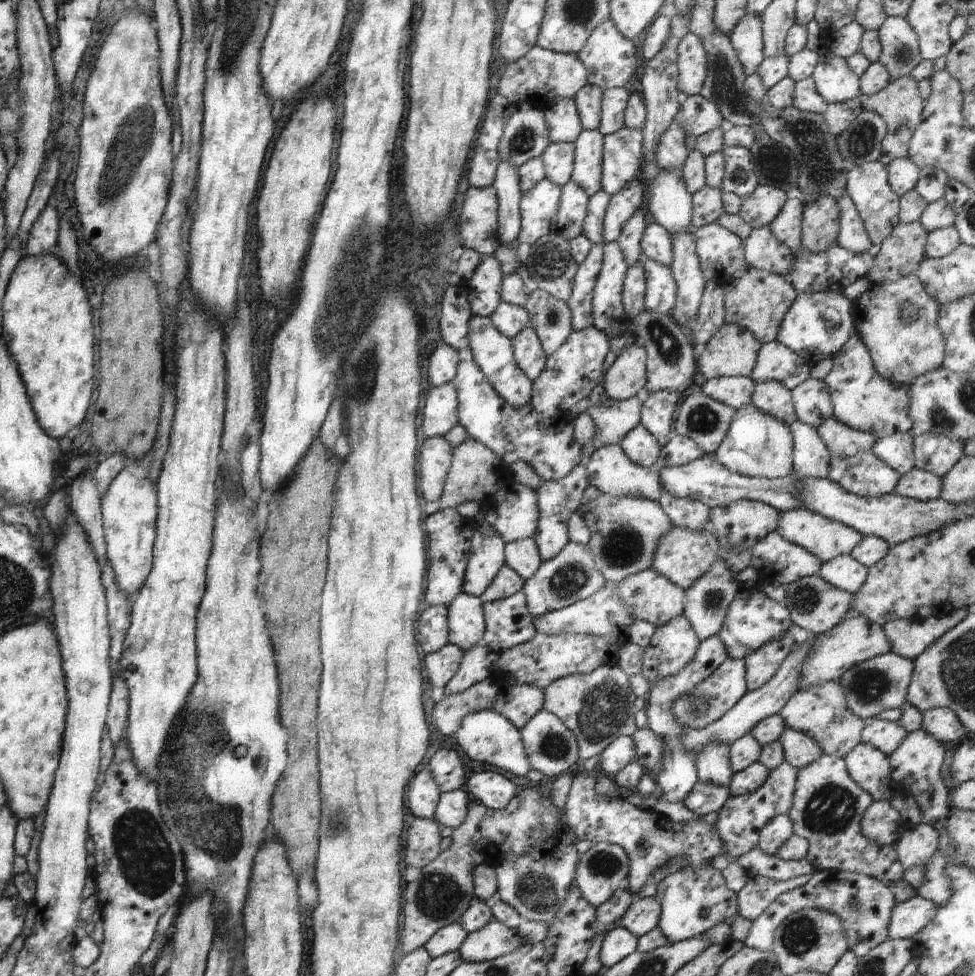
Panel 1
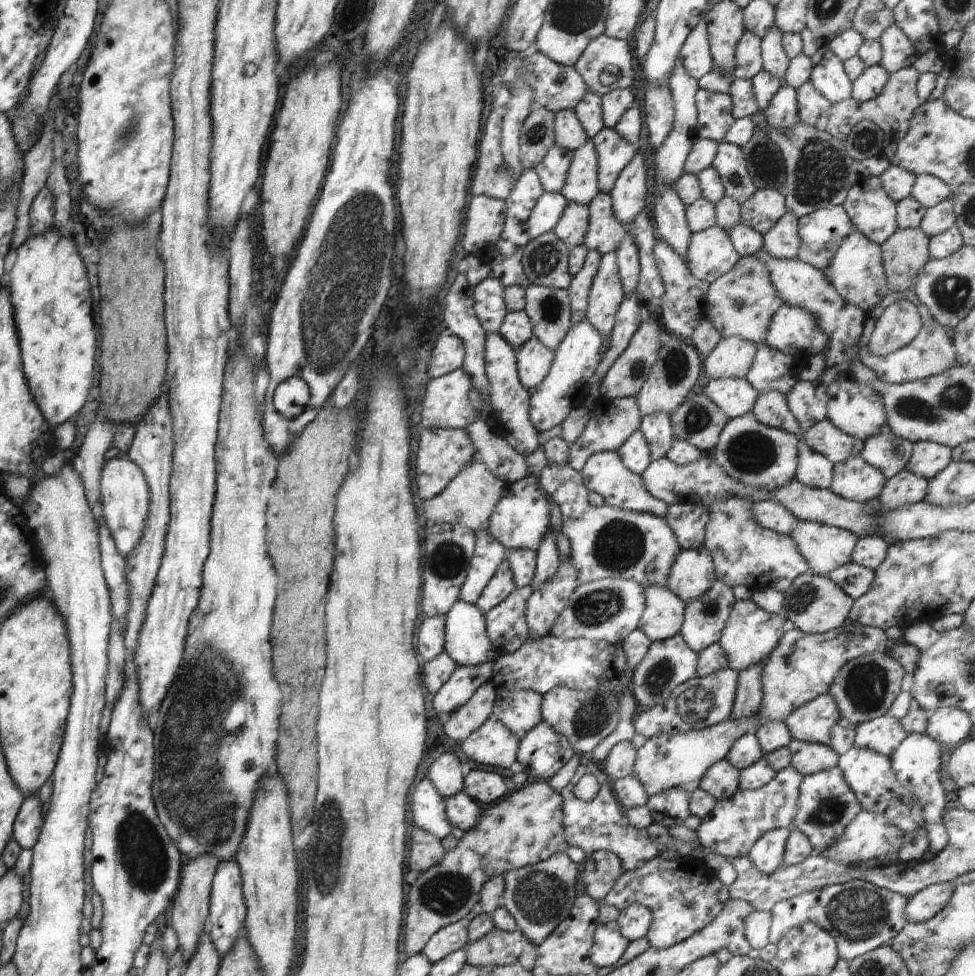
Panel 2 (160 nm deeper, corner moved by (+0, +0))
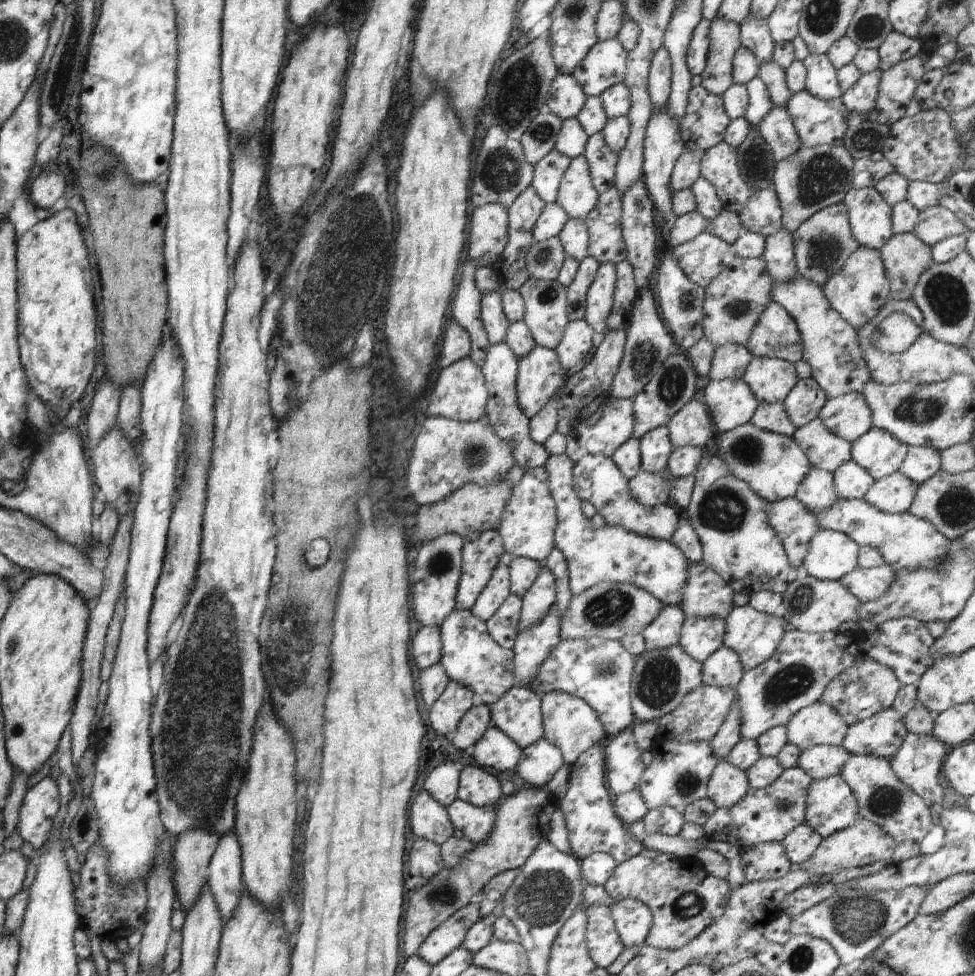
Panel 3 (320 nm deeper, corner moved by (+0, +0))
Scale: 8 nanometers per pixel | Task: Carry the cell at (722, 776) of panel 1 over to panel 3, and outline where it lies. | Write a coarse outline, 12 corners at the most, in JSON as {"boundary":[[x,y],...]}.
{"boundary":[[722,760],[706,797],[717,808],[738,804],[750,788],[745,772]]}

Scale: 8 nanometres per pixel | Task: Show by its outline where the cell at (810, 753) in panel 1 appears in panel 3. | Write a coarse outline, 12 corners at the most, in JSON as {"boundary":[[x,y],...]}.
{"boundary":[[817,745],[802,750],[798,767],[813,780],[842,773],[850,754]]}

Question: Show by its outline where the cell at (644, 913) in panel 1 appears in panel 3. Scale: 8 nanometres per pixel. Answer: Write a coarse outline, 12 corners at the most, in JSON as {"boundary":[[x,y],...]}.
{"boundary":[[630,898],[610,907],[624,947],[645,945],[653,917]]}

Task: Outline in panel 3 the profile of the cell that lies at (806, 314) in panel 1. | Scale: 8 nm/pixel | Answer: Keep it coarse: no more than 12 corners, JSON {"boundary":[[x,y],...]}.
{"boundary":[[772,301],[746,348],[753,356],[802,361],[796,320]]}

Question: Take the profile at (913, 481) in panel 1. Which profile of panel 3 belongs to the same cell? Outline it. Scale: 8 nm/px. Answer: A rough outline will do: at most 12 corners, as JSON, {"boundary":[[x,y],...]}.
{"boundary":[[902,472],[874,482],[864,496],[881,512],[910,510],[920,485]]}

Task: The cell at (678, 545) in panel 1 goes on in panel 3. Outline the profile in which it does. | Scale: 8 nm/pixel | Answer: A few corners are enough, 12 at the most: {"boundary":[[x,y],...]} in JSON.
{"boundary":[[689,562],[680,600],[685,617],[735,606],[732,588],[704,562]]}

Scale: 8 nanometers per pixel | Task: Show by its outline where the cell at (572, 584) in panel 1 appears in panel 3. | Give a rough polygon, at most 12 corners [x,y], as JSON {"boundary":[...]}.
{"boundary":[[554,604],[517,635],[513,675],[530,689],[542,662],[563,642]]}

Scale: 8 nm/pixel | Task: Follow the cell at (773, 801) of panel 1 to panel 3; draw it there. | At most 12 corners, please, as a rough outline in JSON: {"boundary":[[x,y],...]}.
{"boundary":[[802,768],[784,769],[717,808],[704,838],[736,847],[780,842],[804,825]]}

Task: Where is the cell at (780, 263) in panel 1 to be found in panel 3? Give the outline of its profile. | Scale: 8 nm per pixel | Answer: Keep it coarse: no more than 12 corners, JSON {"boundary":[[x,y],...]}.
{"boundary":[[797,275],[772,301],[794,320],[802,361],[831,400],[871,378],[857,329]]}

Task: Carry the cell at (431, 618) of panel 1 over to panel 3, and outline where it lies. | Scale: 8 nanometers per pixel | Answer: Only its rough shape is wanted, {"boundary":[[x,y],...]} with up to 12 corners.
{"boundary":[[425,626],[412,638],[420,670],[441,660],[440,627]]}

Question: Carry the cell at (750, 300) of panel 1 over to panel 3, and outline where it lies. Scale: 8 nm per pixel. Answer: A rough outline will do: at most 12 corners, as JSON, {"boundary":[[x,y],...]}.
{"boundary":[[734,257],[705,288],[703,336],[747,345],[773,283],[766,262]]}

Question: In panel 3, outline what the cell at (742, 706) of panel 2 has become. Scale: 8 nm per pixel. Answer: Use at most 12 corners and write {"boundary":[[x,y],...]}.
{"boundary":[[738,694],[726,721],[710,742],[718,761],[741,740]]}

